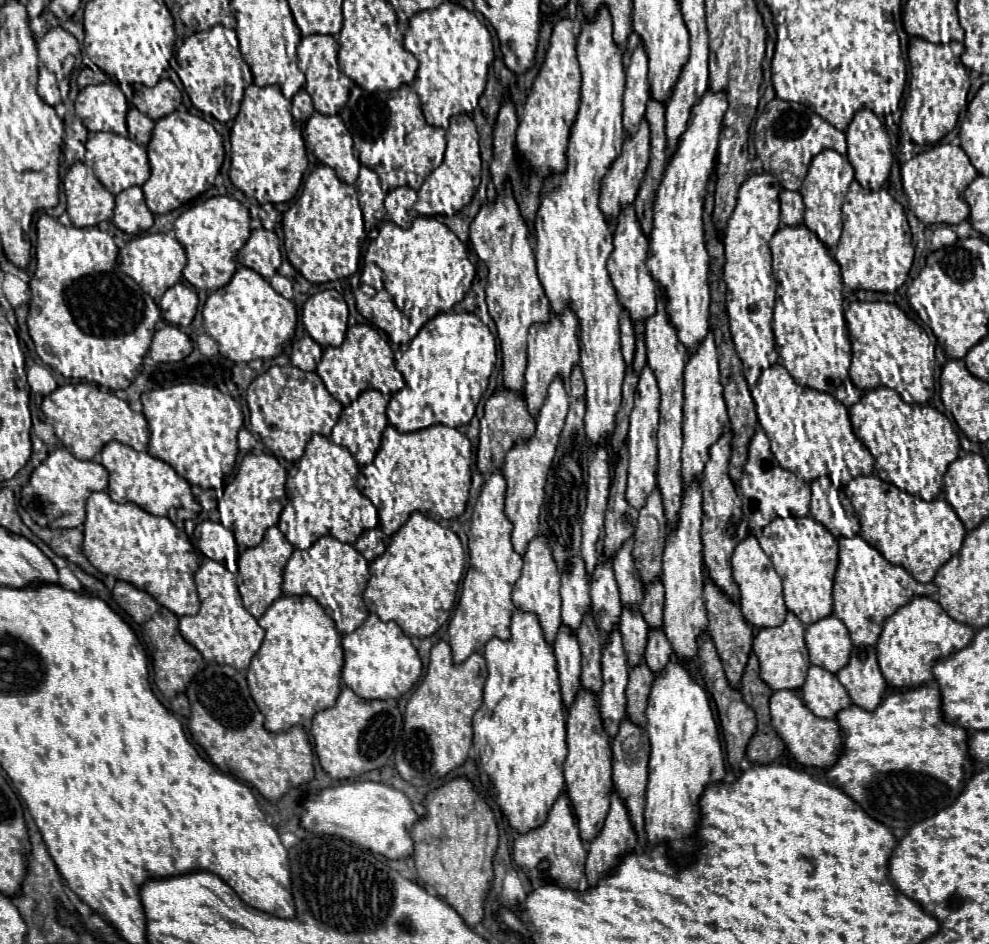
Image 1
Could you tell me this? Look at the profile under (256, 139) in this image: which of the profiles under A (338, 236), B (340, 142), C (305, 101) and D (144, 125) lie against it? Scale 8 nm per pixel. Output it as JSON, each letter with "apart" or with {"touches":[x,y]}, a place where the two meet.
{"A":{"touches":[302,184]},"B":{"touches":[304,140]},"C":{"touches":[291,113]},"D":"apart"}

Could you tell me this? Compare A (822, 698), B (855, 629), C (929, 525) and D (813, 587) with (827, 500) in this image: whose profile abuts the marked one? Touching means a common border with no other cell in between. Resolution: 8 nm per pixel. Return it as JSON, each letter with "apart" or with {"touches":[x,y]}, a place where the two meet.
{"A":"apart","B":{"touches":[847,536]},"C":{"touches":[853,509]},"D":{"touches":[823,526]}}

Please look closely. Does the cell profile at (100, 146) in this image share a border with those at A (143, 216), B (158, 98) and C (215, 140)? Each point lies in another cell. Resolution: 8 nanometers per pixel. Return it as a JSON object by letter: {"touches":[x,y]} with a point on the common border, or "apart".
{"A":{"touches":[127,188]},"B":"apart","C":{"touches":[149,167]}}

